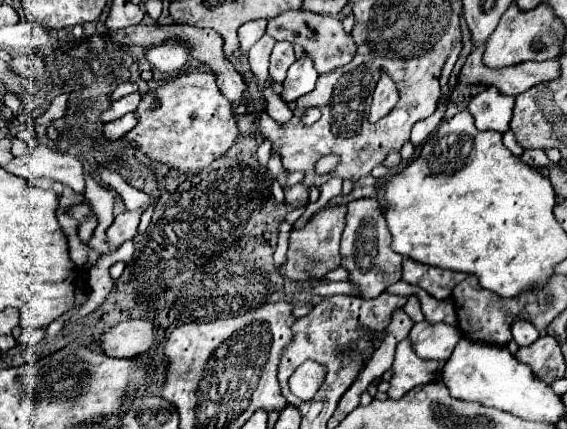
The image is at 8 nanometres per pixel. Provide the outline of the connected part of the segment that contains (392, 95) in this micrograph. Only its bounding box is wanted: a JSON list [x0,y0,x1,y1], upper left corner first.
[370,73,400,121]

